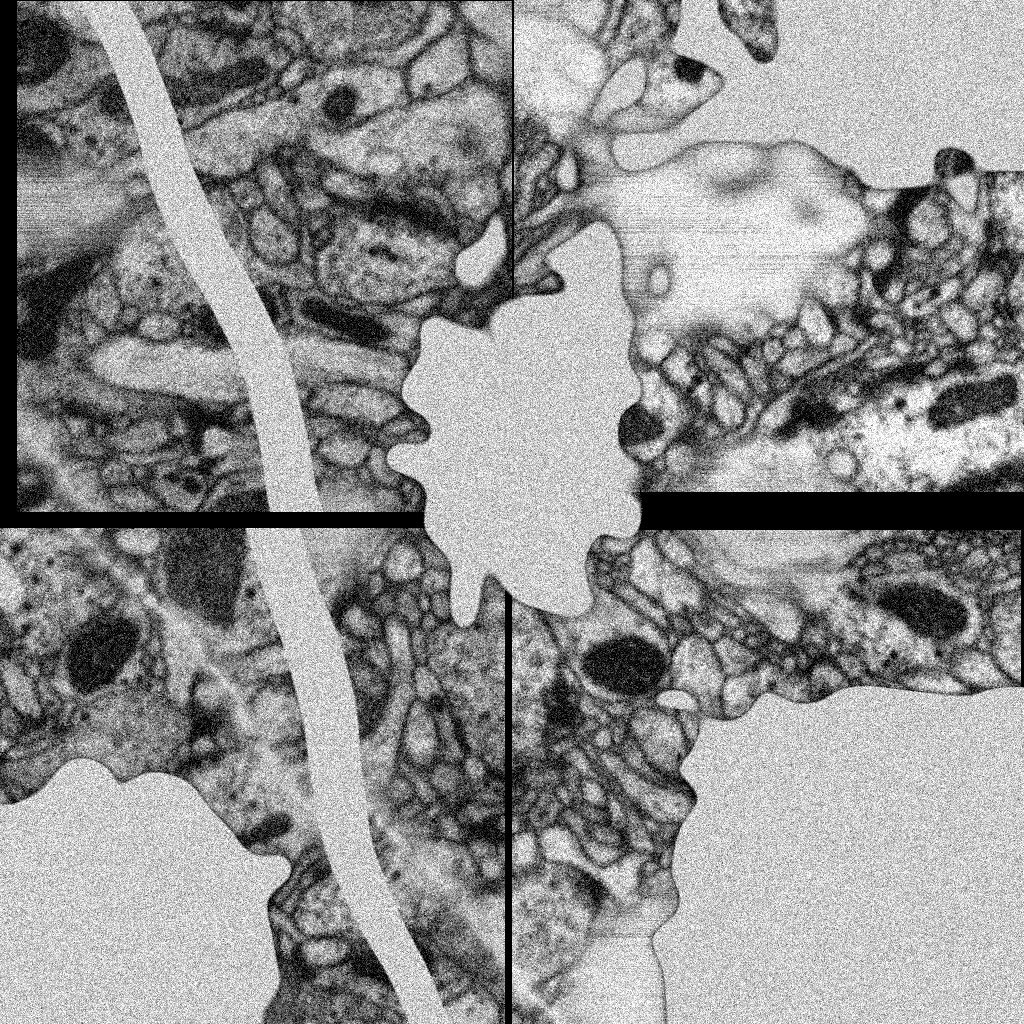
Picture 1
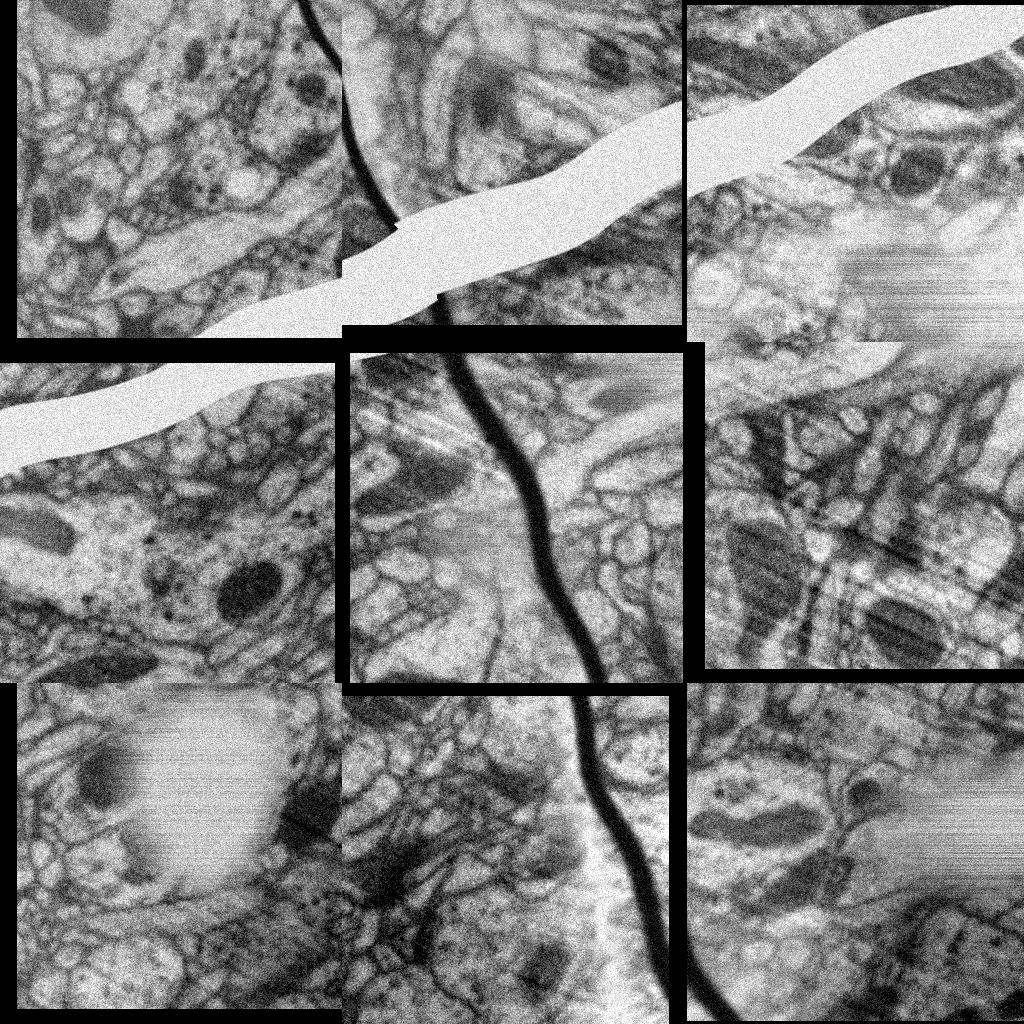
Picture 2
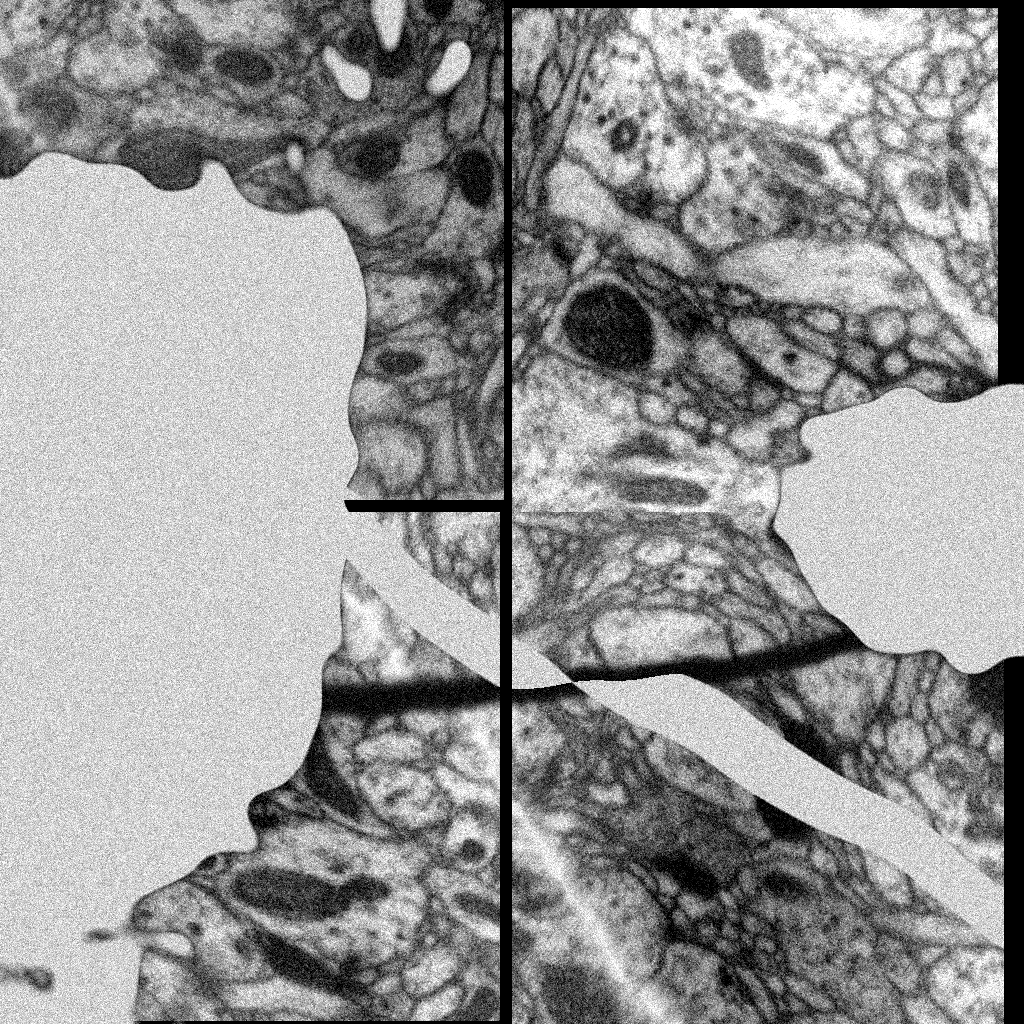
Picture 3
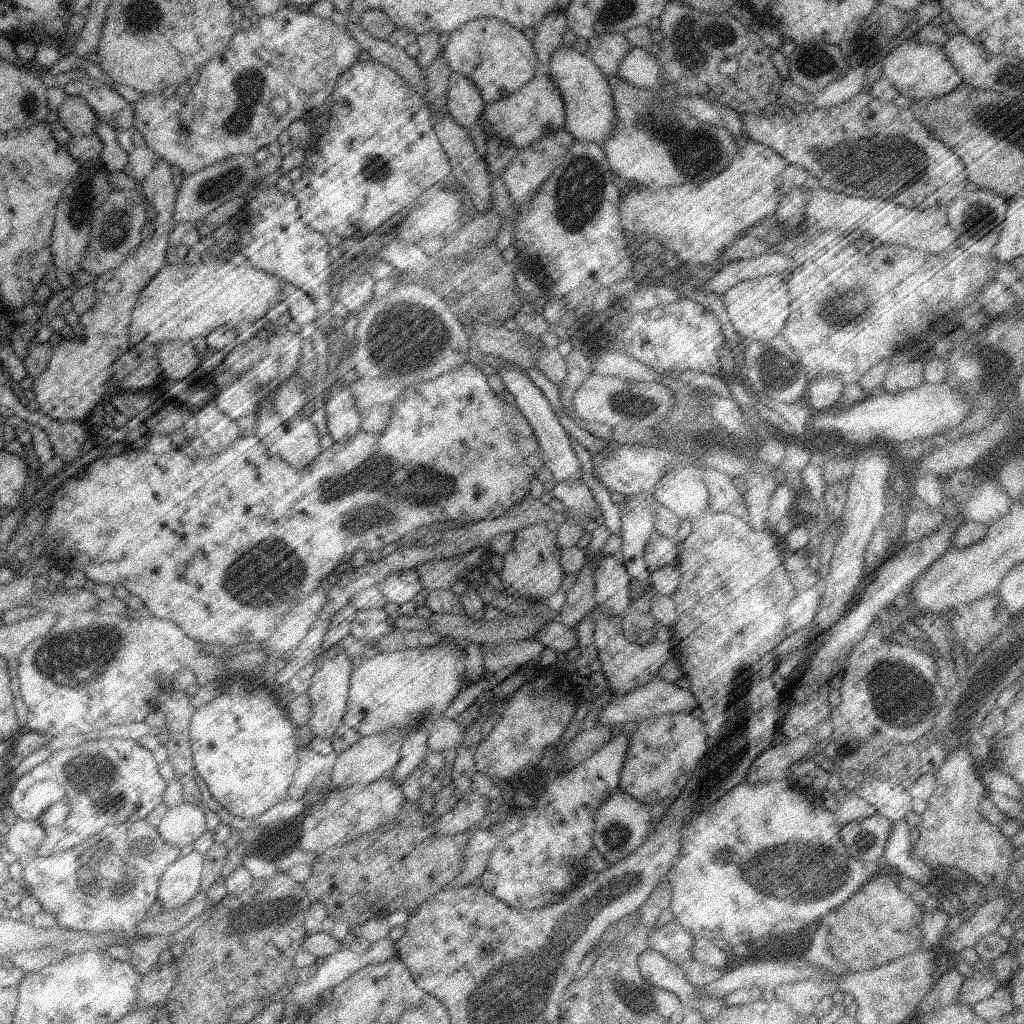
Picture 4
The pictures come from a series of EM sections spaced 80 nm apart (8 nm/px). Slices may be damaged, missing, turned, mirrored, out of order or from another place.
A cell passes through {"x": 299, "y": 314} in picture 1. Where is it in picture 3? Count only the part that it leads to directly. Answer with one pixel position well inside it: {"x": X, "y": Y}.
{"x": 408, "y": 360}

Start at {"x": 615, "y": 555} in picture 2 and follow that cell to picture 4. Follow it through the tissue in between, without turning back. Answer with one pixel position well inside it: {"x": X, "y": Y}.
{"x": 658, "y": 551}

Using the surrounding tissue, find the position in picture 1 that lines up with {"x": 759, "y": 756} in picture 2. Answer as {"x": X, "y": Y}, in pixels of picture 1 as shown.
{"x": 223, "y": 759}

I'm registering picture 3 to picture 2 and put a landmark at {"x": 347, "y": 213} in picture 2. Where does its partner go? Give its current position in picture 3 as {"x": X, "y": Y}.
{"x": 612, "y": 295}

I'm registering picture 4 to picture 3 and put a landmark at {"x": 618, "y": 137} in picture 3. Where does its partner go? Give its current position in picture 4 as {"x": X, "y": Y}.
{"x": 378, "y": 166}

